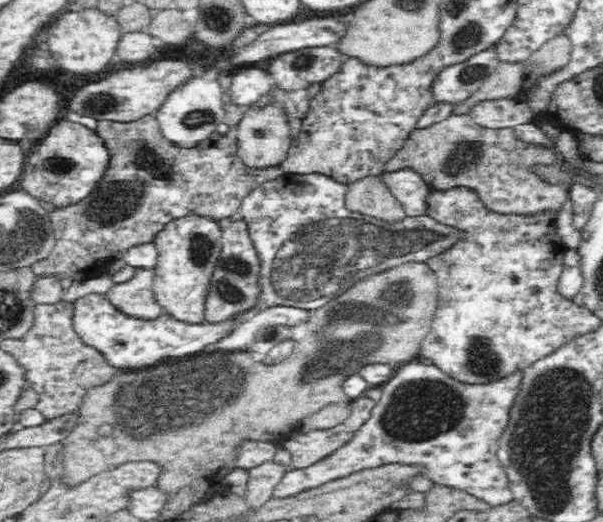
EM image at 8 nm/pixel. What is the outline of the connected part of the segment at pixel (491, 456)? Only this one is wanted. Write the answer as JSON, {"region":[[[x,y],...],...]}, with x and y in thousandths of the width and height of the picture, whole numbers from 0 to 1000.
{"region":[[[705,692],[673,695],[635,736],[633,755],[624,768],[615,799],[600,814],[587,839],[572,851],[572,856],[556,864],[556,872],[522,887],[519,895],[479,900],[479,906],[456,933],[451,954],[489,952],[502,946],[502,941],[585,910],[592,902],[633,895],[643,887],[665,887],[705,897],[706,914],[725,929],[771,941],[813,969],[837,967],[851,958],[852,950],[844,937],[839,902],[826,883],[826,862],[829,839],[846,801],[846,784],[859,762],[861,747],[866,745],[866,726],[867,713],[857,709],[828,730],[781,739],[751,728],[745,718],[735,716],[728,705]]]}

